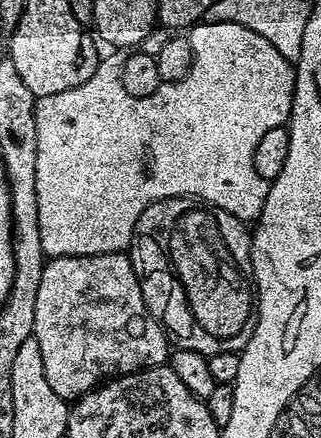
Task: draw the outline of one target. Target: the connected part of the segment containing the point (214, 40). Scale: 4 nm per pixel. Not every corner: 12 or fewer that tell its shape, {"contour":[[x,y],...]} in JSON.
{"contour":[[189,29],[148,98],[123,53],[37,97],[43,257],[126,252],[189,196],[257,221],[295,65]]}

